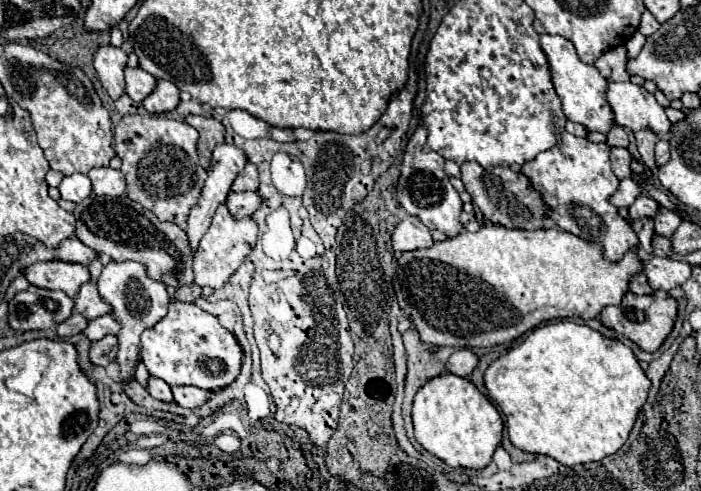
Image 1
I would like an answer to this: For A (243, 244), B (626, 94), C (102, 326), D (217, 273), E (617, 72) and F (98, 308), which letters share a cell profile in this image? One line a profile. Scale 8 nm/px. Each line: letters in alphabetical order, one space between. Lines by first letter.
A D
B
C
E
F

